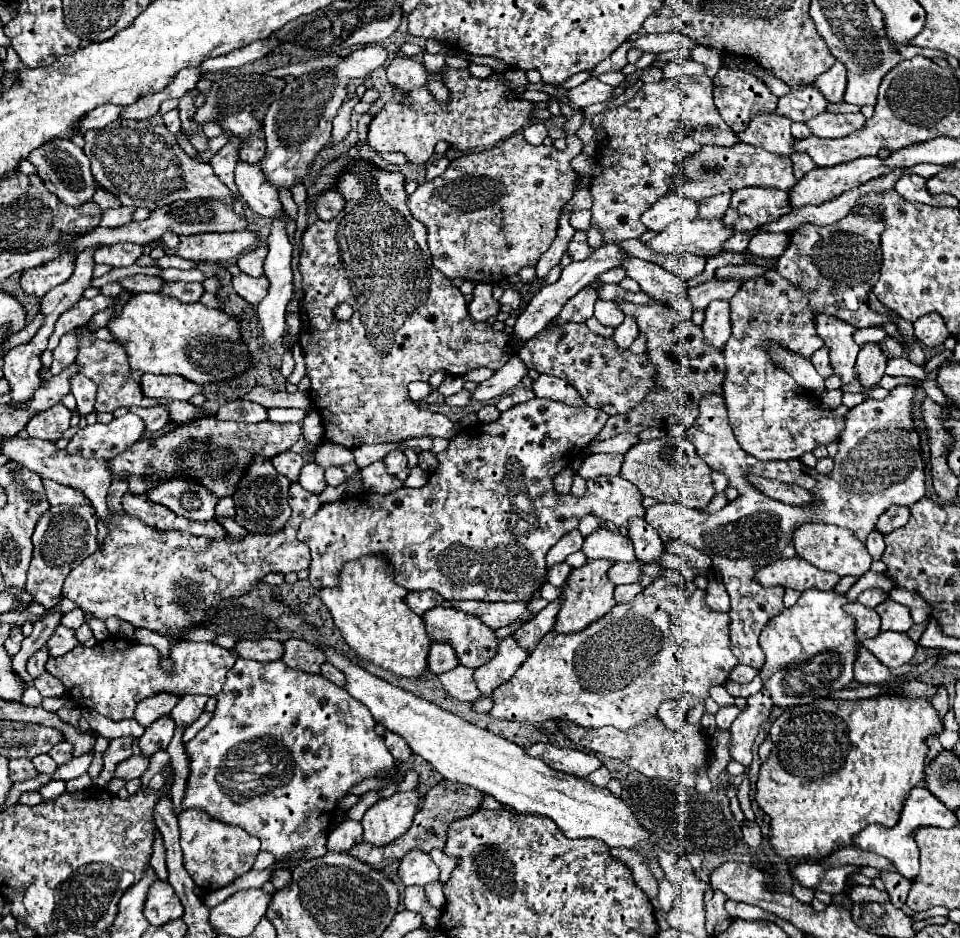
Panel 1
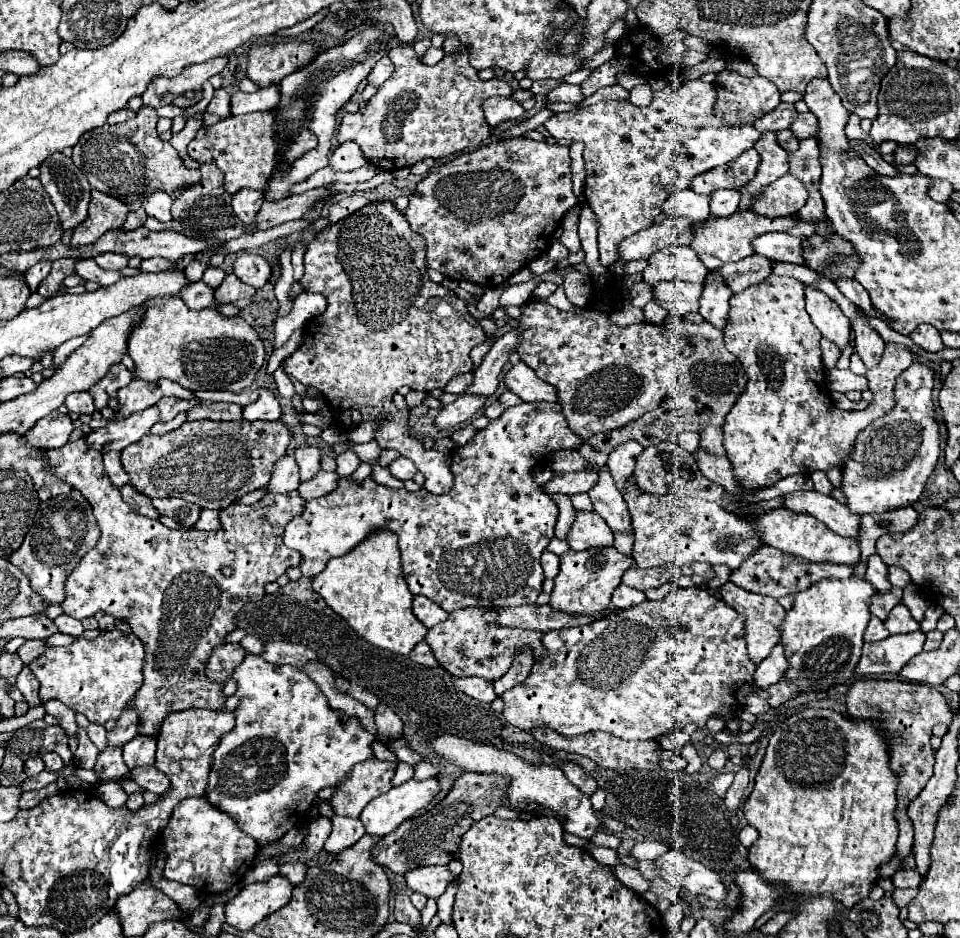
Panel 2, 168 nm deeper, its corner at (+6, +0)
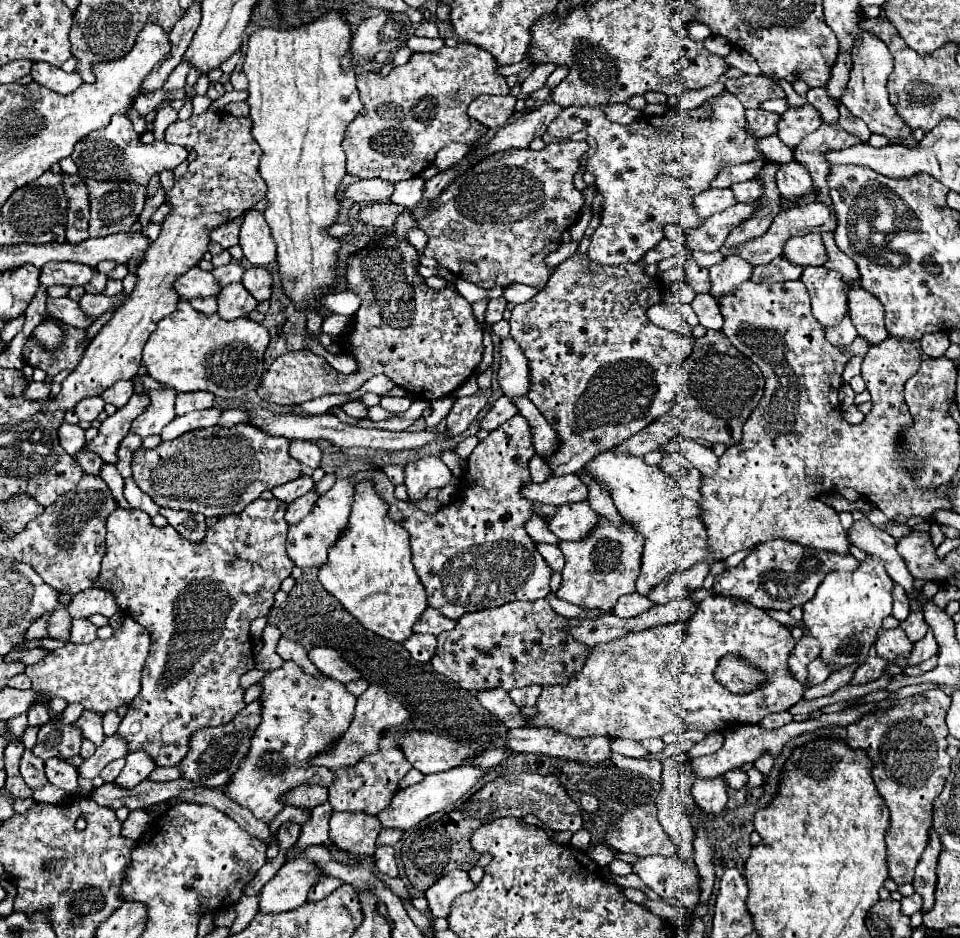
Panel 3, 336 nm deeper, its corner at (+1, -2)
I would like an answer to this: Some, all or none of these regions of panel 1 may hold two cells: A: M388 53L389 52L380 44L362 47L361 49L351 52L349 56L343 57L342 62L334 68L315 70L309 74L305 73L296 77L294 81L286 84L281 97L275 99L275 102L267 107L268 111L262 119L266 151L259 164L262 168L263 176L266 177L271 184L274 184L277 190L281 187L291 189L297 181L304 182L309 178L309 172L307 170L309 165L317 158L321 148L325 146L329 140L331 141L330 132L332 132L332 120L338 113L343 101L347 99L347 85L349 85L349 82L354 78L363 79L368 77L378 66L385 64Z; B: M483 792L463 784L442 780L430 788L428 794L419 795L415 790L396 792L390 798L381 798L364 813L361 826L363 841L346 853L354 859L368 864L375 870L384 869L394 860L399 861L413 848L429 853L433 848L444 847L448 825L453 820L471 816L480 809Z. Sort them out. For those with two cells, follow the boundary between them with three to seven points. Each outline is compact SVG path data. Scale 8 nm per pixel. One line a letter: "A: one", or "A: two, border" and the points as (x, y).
A: one
B: two, border (422, 796), (419, 799), (410, 825), (392, 843), (385, 846), (375, 846), (363, 841)

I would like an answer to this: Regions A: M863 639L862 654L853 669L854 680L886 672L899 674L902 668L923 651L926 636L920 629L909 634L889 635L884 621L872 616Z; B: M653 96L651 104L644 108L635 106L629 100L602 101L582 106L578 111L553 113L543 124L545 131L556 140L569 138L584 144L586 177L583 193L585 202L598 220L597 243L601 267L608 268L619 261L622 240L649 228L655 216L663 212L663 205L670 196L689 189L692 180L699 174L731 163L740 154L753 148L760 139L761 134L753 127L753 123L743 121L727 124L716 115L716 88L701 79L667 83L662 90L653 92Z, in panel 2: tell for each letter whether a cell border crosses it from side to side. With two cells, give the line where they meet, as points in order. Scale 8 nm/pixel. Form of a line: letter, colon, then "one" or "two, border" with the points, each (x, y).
A: two, border (888, 634), (885, 639), (864, 643)
B: one

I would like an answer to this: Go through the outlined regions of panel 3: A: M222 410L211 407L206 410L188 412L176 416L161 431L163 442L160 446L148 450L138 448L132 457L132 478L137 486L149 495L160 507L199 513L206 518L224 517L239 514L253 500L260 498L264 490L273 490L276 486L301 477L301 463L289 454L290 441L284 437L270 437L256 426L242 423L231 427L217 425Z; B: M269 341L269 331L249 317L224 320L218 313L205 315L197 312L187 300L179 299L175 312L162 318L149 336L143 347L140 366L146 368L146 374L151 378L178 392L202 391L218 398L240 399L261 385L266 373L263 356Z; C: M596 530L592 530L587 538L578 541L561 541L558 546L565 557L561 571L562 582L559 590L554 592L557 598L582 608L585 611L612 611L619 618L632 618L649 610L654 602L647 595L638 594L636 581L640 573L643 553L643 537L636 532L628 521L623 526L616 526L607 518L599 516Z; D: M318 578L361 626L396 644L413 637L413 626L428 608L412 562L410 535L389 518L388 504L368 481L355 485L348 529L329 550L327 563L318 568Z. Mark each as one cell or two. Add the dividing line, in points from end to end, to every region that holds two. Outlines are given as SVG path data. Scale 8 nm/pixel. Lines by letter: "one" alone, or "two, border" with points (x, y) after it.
A: two, border (216, 425), (199, 427), (178, 435), (173, 439), (163, 441)
B: one
C: two, border (636, 591), (621, 595), (614, 603), (612, 611)
D: one

